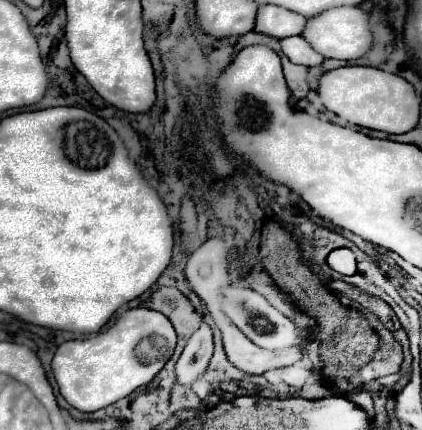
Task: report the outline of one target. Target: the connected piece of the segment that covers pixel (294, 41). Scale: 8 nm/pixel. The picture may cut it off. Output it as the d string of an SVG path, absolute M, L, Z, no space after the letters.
M291 36L291 38L283 38L281 40L281 48L285 52L285 56L293 62L293 64L301 64L301 66L321 66L325 58L321 58L321 54L317 54L317 50L313 50L309 46L309 42L305 42L305 38L301 36Z

